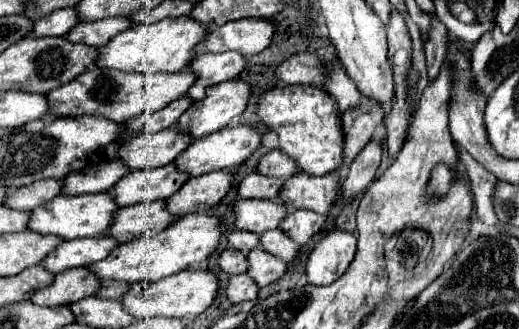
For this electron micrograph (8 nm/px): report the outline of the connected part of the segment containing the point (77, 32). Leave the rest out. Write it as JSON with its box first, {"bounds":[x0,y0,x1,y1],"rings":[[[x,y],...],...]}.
{"bounds":[66,16,132,46],"rings":[[[116,16],[116,18],[104,18],[96,22],[80,22],[66,38],[70,42],[82,42],[90,46],[104,46],[112,36],[128,30],[132,26],[132,20],[128,16]]]}

